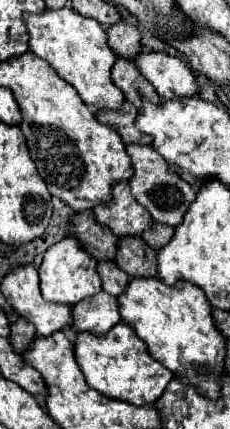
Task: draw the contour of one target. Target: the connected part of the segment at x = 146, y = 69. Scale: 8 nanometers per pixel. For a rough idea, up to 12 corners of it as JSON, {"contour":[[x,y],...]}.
{"contour":[[152,51],[134,59],[162,99],[198,93],[190,67]]}

